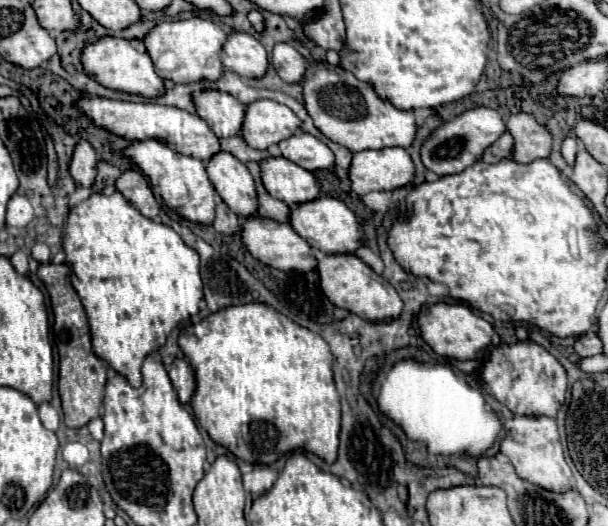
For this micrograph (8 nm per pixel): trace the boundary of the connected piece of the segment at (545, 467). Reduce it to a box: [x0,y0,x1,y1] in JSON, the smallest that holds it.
[500,416,574,492]

